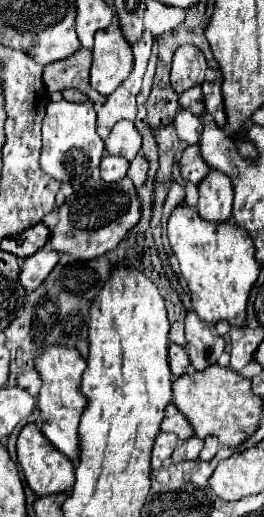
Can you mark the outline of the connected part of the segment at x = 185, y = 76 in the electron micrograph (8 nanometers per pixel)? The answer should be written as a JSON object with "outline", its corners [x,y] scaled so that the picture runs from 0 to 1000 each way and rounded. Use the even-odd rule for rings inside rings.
{"outline":[[[686,87],[663,99],[655,122],[648,122],[655,176],[670,176],[670,184],[686,184],[693,176],[708,176],[723,168],[761,164],[777,157],[777,133],[784,133],[777,106],[739,87]],[[739,122],[754,122],[754,149],[723,149]]]}

